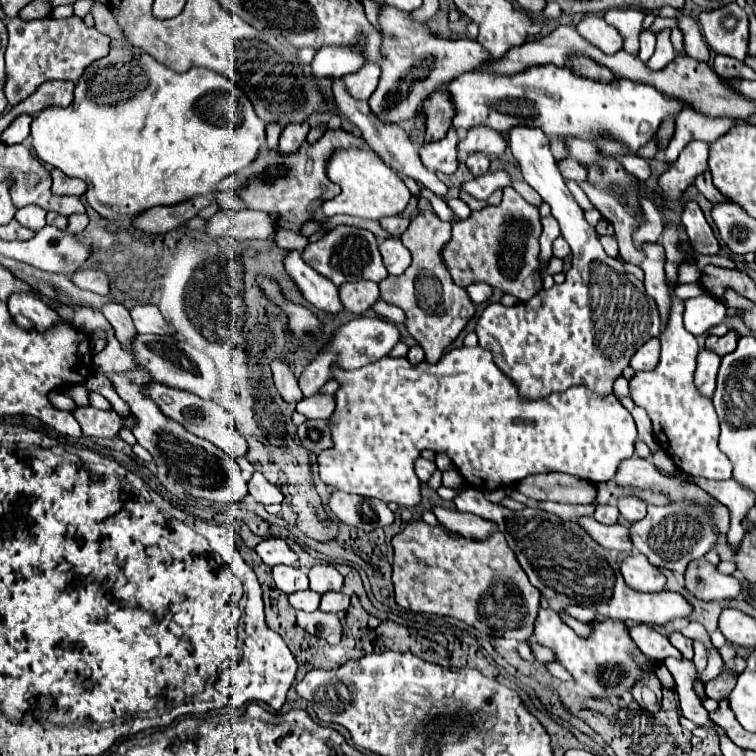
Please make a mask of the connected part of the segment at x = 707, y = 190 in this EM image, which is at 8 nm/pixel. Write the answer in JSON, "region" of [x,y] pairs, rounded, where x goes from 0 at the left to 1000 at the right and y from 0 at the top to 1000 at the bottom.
{"region":[[[938,225],[930,228],[930,230],[925,230],[925,233],[919,235],[919,246],[922,246],[922,251],[925,251],[938,267],[943,267],[943,270],[951,270],[951,267],[959,267],[959,265],[962,265],[962,262],[943,246],[943,233],[940,233]]]}

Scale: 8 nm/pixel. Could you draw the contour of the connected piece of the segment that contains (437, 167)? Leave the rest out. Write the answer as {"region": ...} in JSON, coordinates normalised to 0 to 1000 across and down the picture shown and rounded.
{"region":[[[597,169],[591,180],[581,188],[570,188],[554,196],[557,214],[573,225],[586,230],[599,230],[604,225],[604,177]]]}

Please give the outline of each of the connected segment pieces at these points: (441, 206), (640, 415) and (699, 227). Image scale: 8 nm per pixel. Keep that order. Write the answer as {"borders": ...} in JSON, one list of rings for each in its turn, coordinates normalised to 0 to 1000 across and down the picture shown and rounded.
{"borders":[[[[563,247],[556,250],[556,262],[563,262],[571,271],[574,282],[586,292],[597,294],[599,282],[587,262],[577,259]]],[[[819,524],[819,532],[821,532],[821,534],[827,534],[827,537],[829,537],[829,542],[835,545],[835,550],[840,553],[845,582],[851,582],[851,585],[858,590],[858,595],[861,595],[861,603],[858,603],[858,606],[864,606],[864,601],[866,601],[866,598],[869,598],[874,590],[872,590],[872,585],[869,585],[869,577],[866,577],[866,571],[864,571],[864,566],[861,566],[858,550],[853,548],[853,542],[843,540],[843,537],[840,537],[840,532],[837,532],[835,526]]],[[[909,267],[906,278],[901,283],[901,294],[909,304],[911,320],[917,323],[917,331],[922,336],[951,336],[951,320],[940,304],[940,299],[933,291],[930,278],[922,267]]]]}

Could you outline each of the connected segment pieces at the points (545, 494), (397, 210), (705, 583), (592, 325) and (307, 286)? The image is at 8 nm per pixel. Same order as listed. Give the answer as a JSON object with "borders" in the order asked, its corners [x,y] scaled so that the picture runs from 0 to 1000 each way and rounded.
{"borders":[[[[742,624],[702,627],[684,638],[684,648],[702,661],[731,661],[745,667],[782,667],[787,640]]],[[[485,193],[480,198],[478,196],[446,198],[433,220],[433,233],[451,246],[451,257],[443,259],[440,265],[427,267],[425,280],[430,286],[462,283],[488,291],[504,291],[509,286],[530,283],[544,265],[544,254],[538,251],[533,238],[520,225],[515,225],[515,220],[509,220],[509,214],[504,214],[504,209]]],[[[925,738],[911,743],[906,754],[906,778],[925,794],[956,794],[972,791],[980,783],[980,770],[972,762],[959,762],[946,754],[943,746]]],[[[681,167],[671,180],[694,241],[729,272],[729,283],[742,299],[742,312],[755,325],[758,349],[745,376],[710,386],[697,402],[647,402],[628,434],[634,458],[652,468],[657,487],[676,500],[694,529],[721,526],[766,508],[792,524],[806,524],[811,521],[811,505],[832,484],[835,471],[858,447],[874,442],[869,405],[864,394],[856,394],[851,373],[829,365],[819,341],[800,336],[790,307],[774,294],[771,278],[755,262],[737,225],[726,183],[700,167]]],[[[382,331],[374,341],[374,352],[382,368],[390,373],[390,378],[401,389],[401,394],[411,399],[417,407],[427,413],[438,413],[438,415],[454,410],[448,389],[446,389],[446,378],[435,373],[435,368],[427,368],[422,360],[417,360],[398,341],[396,331]]]]}

